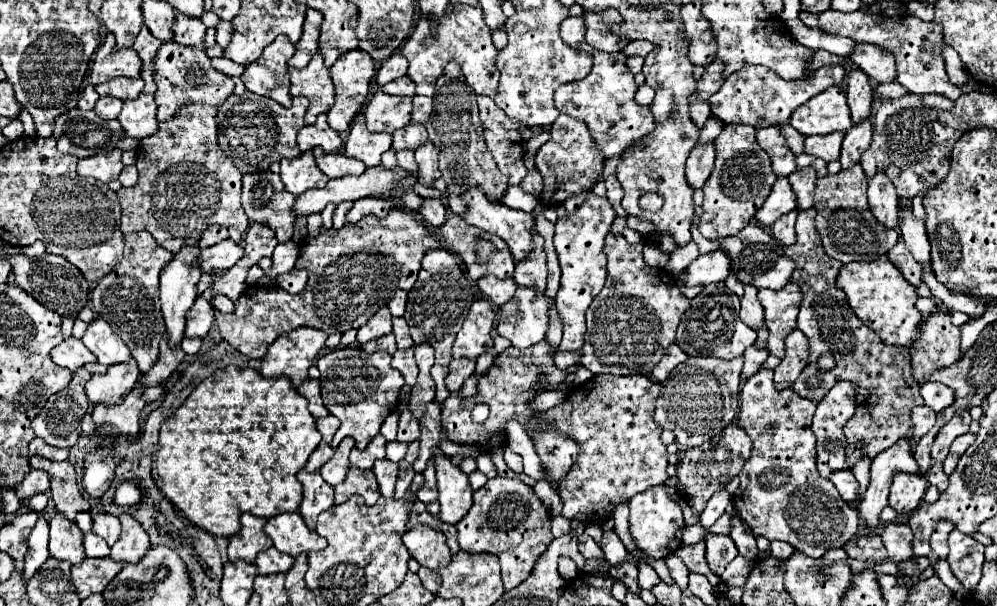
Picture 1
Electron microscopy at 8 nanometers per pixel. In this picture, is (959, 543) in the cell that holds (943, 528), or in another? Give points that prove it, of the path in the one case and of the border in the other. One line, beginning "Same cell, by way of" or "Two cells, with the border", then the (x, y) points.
Two cells, with the border (947, 559), (949, 553), (948, 537), (949, 534), (955, 528)

